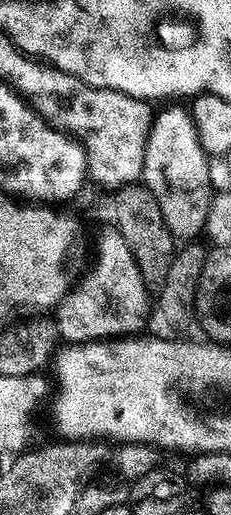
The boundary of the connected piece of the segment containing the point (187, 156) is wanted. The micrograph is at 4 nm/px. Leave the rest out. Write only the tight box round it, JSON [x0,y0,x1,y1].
[141,107,213,238]

